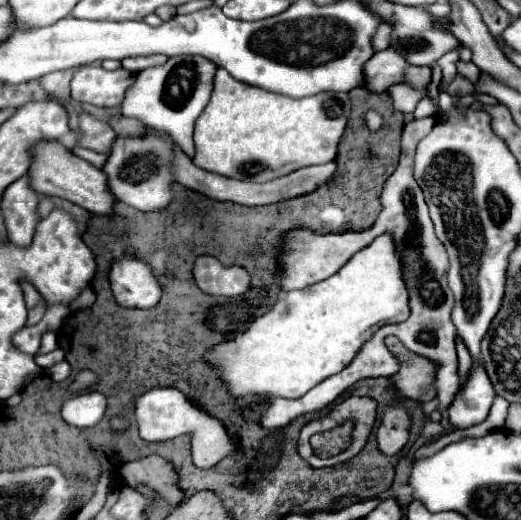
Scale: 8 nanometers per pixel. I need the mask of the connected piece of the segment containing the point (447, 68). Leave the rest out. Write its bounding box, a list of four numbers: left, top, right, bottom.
[438,49,460,83]

